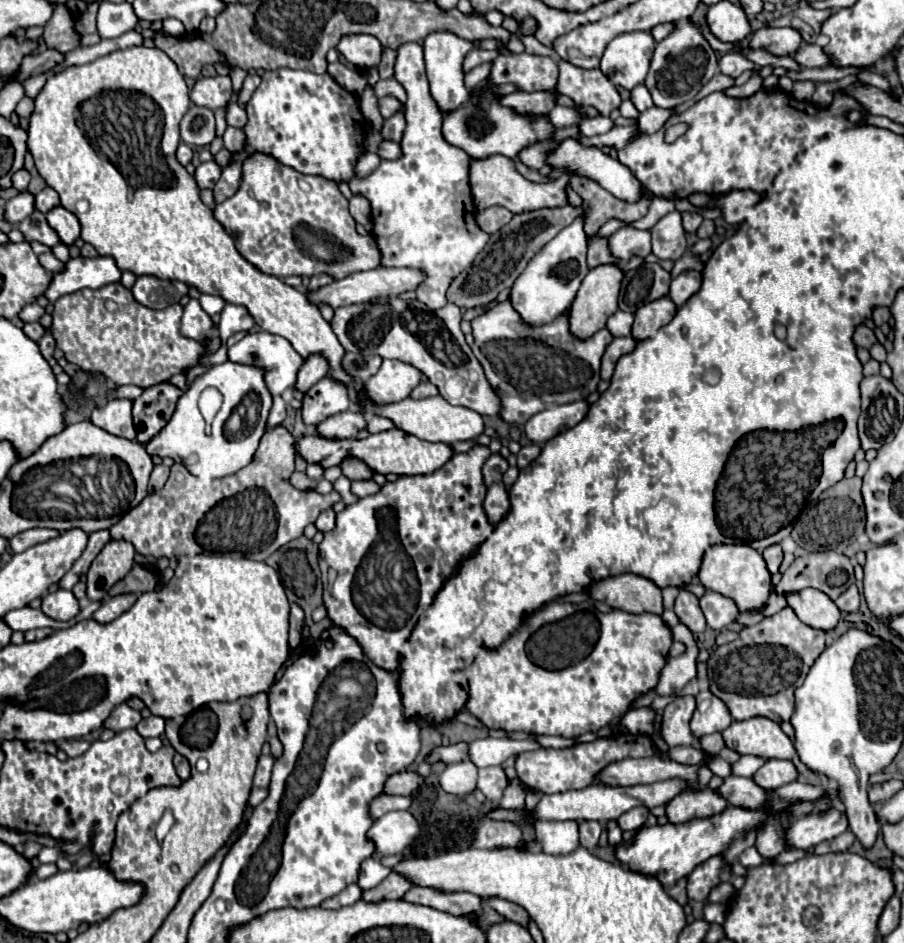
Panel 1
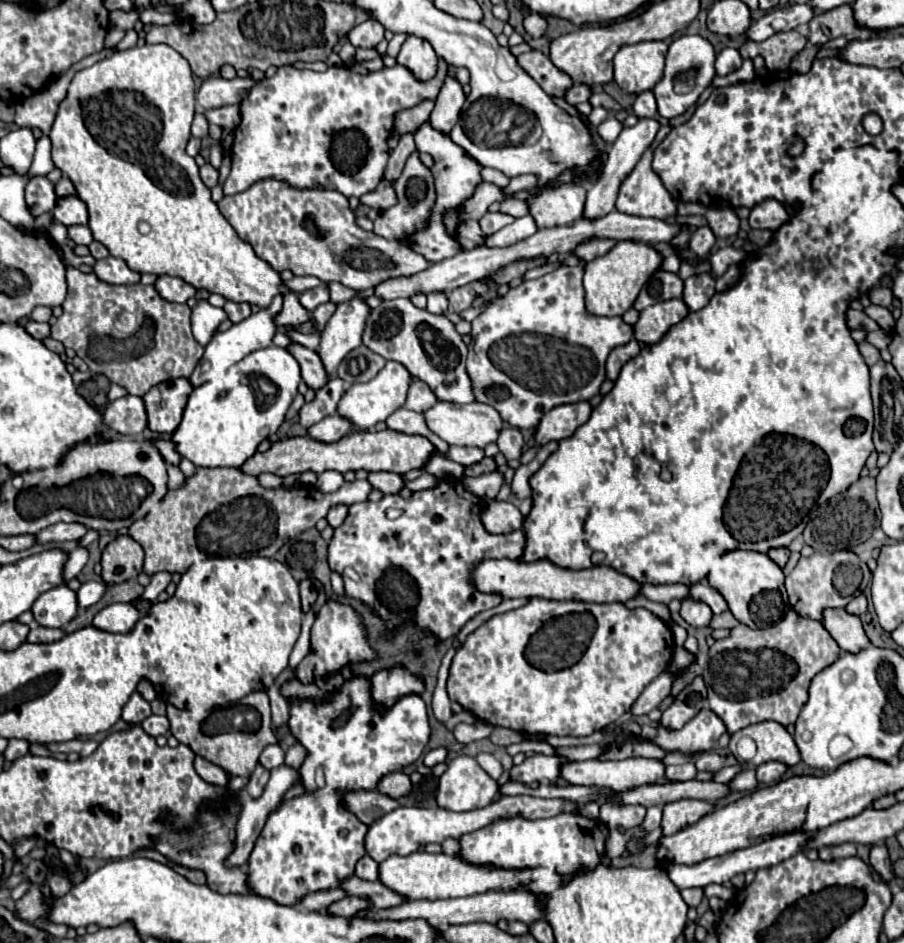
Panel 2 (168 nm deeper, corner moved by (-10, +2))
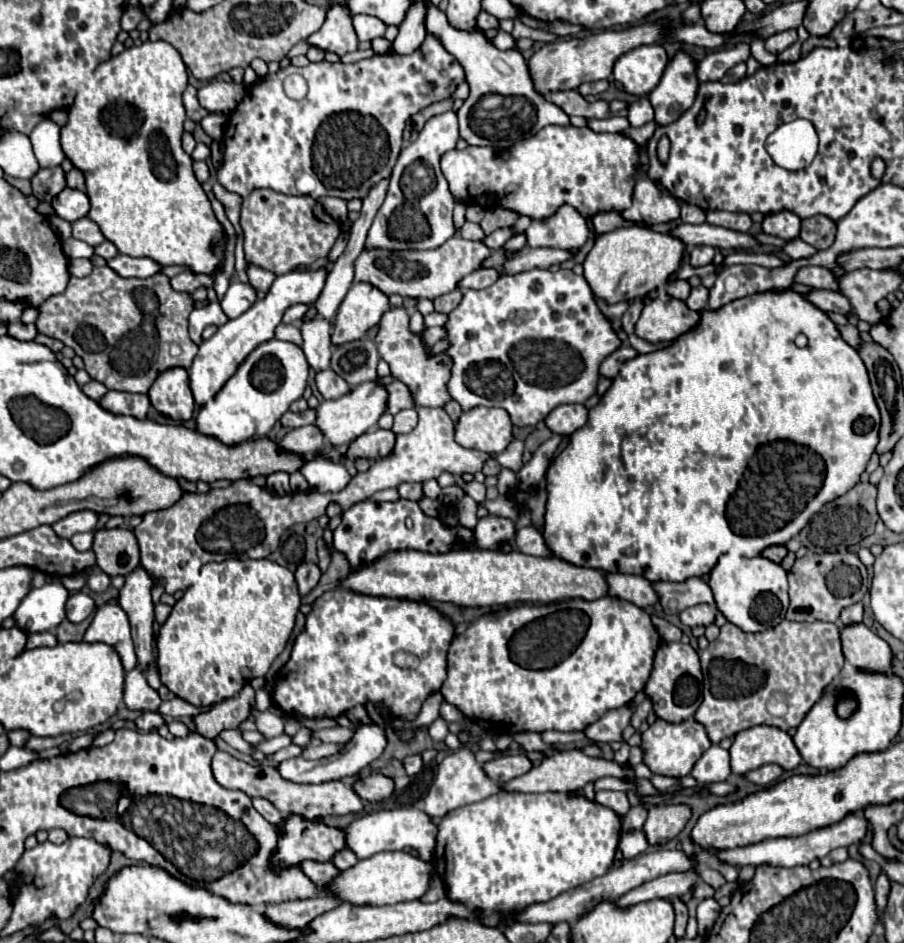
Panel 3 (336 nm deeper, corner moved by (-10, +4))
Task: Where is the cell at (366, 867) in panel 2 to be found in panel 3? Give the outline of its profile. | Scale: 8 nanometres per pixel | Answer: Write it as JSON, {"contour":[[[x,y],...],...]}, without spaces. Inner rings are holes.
{"contour":[[[344,848],[344,850],[336,852],[336,854],[334,854],[334,858],[332,858],[332,864],[334,864],[338,870],[346,870],[346,868],[354,866],[356,862],[358,862],[358,858],[356,858],[348,848]]]}

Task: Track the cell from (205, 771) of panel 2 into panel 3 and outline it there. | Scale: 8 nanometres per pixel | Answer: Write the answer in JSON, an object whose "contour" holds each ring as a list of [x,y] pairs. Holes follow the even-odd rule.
{"contour":[[[216,752],[212,758],[212,772],[214,778],[220,786],[230,788],[230,790],[240,790],[246,792],[250,798],[266,798],[270,800],[282,814],[296,814],[306,820],[312,818],[326,818],[326,816],[344,816],[344,814],[356,814],[362,810],[362,800],[360,796],[340,780],[332,782],[320,782],[320,784],[296,784],[290,780],[284,780],[278,772],[278,768],[270,762],[264,760],[262,764],[246,764],[242,760],[236,760],[234,756],[226,752]]]}

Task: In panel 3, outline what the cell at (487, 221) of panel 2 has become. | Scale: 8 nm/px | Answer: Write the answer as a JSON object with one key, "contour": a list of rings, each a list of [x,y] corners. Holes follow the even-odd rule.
{"contour":[[[464,222],[464,226],[460,228],[460,236],[466,238],[466,240],[482,240],[484,238],[484,232],[478,224],[474,222]]]}

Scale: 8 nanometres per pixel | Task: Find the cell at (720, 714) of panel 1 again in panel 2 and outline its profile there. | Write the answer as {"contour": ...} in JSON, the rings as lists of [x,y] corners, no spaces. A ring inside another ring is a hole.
{"contour":[[[706,706],[682,730],[666,730],[658,726],[654,742],[666,752],[698,752],[714,748],[724,732],[726,724],[722,718]]]}

